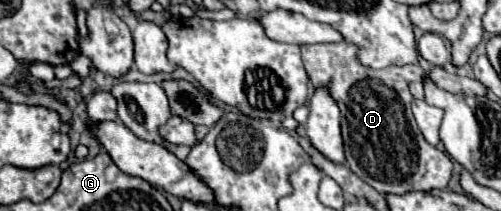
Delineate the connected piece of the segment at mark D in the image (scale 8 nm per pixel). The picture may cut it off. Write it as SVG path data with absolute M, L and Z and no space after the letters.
M345 42L341 44L303 44L301 54L303 54L305 70L313 86L327 88L341 110L341 134L345 142L345 160L347 160L347 166L363 182L367 182L381 194L387 194L387 192L405 194L411 190L429 192L433 188L447 188L447 182L453 170L453 162L443 150L431 146L423 138L413 118L413 112L411 112L413 96L409 92L409 82L421 78L423 74L421 66L389 66L383 70L371 70L355 62L355 46L345 44Z

